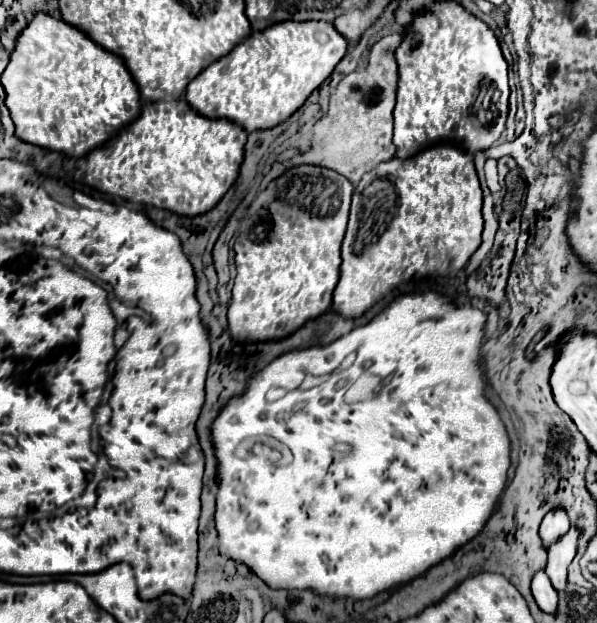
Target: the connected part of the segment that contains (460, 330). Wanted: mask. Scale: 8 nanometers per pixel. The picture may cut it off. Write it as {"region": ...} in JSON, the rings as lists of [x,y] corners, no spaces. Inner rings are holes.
{"region":[[[420,291],[420,293],[404,293],[390,301],[372,321],[366,325],[354,327],[350,333],[338,337],[336,341],[328,345],[316,345],[308,349],[294,349],[288,351],[276,359],[272,359],[252,381],[248,381],[248,389],[240,393],[240,397],[232,397],[228,405],[224,405],[218,415],[214,417],[210,425],[210,441],[214,447],[216,457],[216,475],[220,479],[218,491],[216,491],[216,531],[220,539],[220,555],[236,561],[256,577],[260,577],[270,589],[286,589],[286,591],[312,591],[320,599],[324,597],[348,597],[356,601],[374,599],[378,593],[392,591],[398,587],[404,587],[412,583],[414,579],[428,573],[434,565],[442,563],[454,551],[470,543],[474,537],[478,537],[492,513],[496,511],[500,497],[508,483],[508,469],[512,465],[512,445],[508,439],[508,431],[500,419],[498,409],[486,399],[484,389],[484,355],[482,355],[482,341],[486,335],[486,313],[478,307],[466,303],[454,303],[446,295],[434,293],[434,291]],[[362,373],[374,373],[386,379],[388,375],[388,395],[380,395],[372,401],[362,401],[356,405],[336,405],[338,399],[344,395],[344,387],[350,387]],[[316,377],[318,383],[316,389],[306,389],[306,379]],[[272,387],[282,389],[282,397],[276,401],[270,401],[266,395]],[[346,441],[354,447],[350,455],[336,455],[330,451],[334,443]],[[316,461],[316,473],[308,473],[308,465]],[[318,479],[324,479],[324,485],[318,483]]]}

